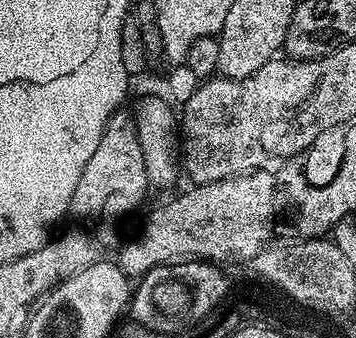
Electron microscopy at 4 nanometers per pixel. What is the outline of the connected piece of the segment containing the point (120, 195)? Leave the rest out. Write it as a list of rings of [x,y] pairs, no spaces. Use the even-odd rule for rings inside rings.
[[[127,110],[114,112],[105,126],[105,134],[101,134],[101,142],[97,142],[97,150],[93,150],[93,158],[85,165],[77,190],[73,190],[70,215],[83,220],[119,220],[146,198],[147,190],[149,183],[136,117]]]

